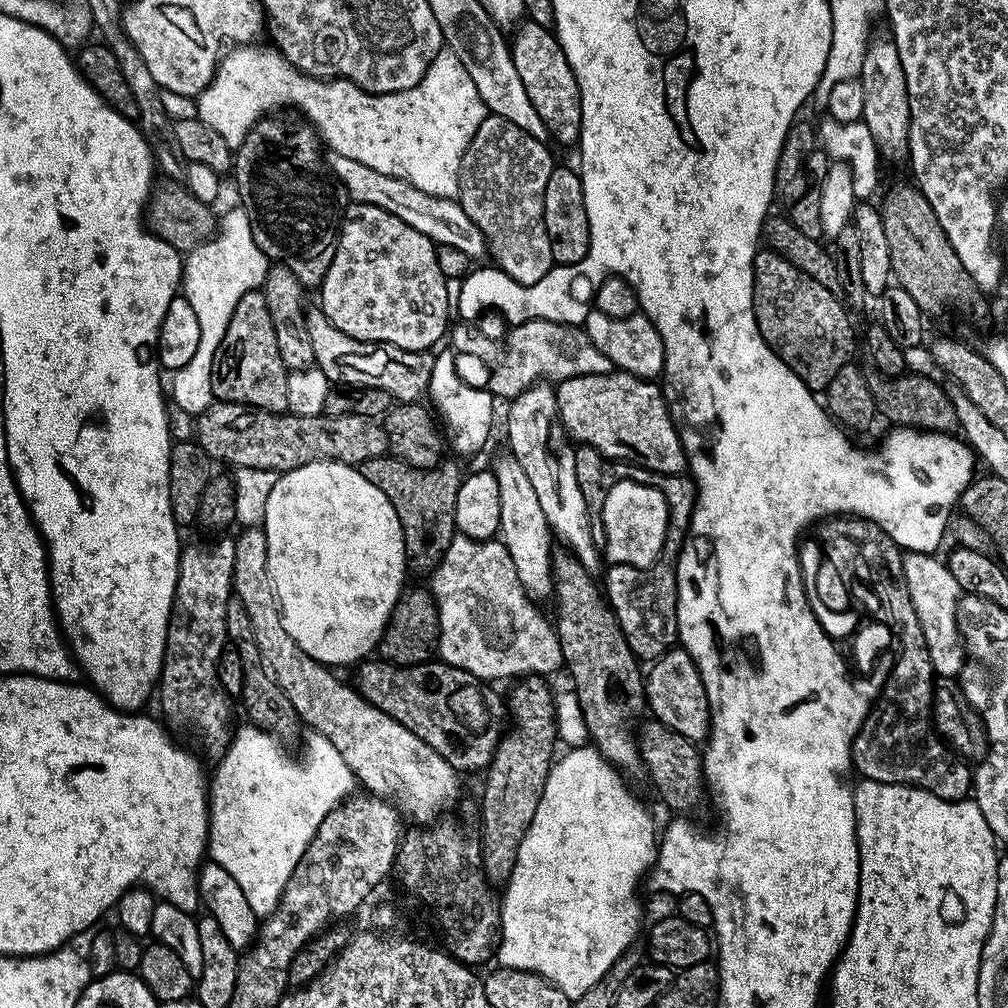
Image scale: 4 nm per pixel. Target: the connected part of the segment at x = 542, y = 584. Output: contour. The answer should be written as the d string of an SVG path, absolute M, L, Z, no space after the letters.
M503 454L496 460L494 471L498 482L498 506L500 507L500 530L498 538L510 550L510 558L514 558L514 568L518 570L518 578L528 595L537 602L551 597L554 592L552 583L552 554L554 537L552 527L546 522L546 514L542 514L542 505L538 502L538 494L530 478L526 478L526 470L518 466L518 462L510 454Z

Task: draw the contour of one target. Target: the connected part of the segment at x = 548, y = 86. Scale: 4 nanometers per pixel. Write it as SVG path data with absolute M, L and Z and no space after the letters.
M524 22L515 32L516 37L511 37L510 40L512 57L518 70L518 78L522 78L522 86L526 86L530 106L538 110L538 118L542 118L553 141L556 139L560 144L575 145L579 141L582 126L582 102L574 70L570 70L570 62L566 62L566 54L556 38L555 31Z

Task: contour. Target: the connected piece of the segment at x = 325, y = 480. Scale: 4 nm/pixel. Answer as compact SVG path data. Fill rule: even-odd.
M333 460L310 462L277 475L274 490L266 498L262 527L266 534L268 573L286 634L320 664L355 665L363 661L371 653L368 651L379 645L380 635L406 588L402 526L394 506L390 506L390 498L374 482L366 482L359 467Z

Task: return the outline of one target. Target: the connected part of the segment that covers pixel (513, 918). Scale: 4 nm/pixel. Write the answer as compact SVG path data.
M595 746L588 748L572 748L564 757L557 759L548 771L546 786L542 790L542 798L538 802L538 810L534 810L534 822L530 822L530 830L526 830L526 838L522 838L522 846L518 846L518 862L512 871L512 877L502 892L500 905L500 947L499 967L517 968L523 972L534 972L543 980L549 980L555 988L566 994L569 1002L582 998L594 982L598 982L619 960L619 956L637 939L636 931L640 928L640 904L635 900L636 882L655 865L658 855L658 828L652 816L636 801L636 796L624 785L625 777L606 759Z

